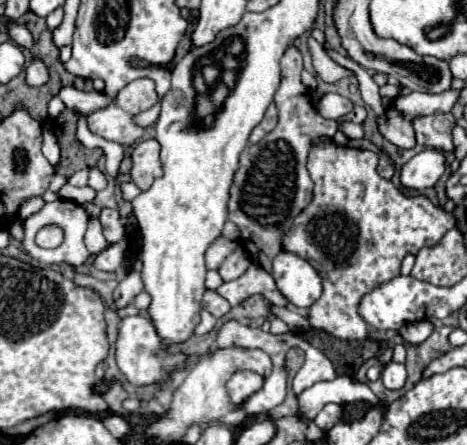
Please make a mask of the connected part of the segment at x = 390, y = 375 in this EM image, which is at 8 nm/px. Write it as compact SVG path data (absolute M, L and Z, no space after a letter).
M390 362L384 368L384 372L382 372L382 384L384 384L386 390L400 390L400 388L404 388L406 378L408 378L408 374L406 374L404 364Z

